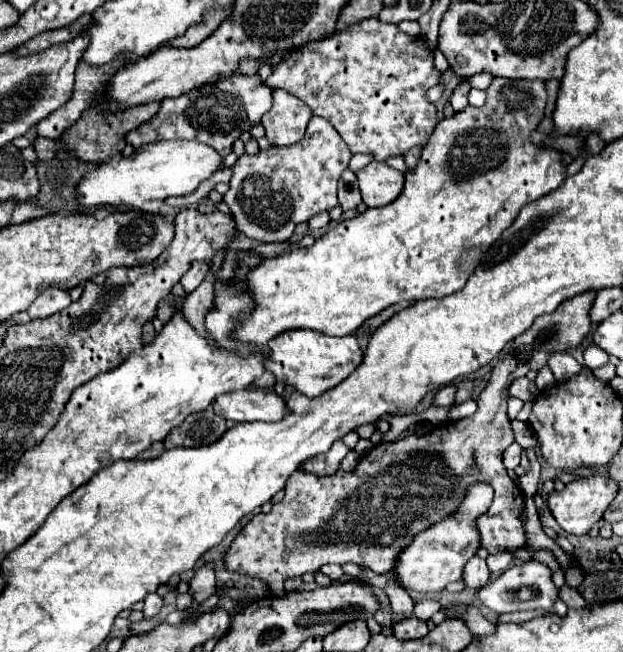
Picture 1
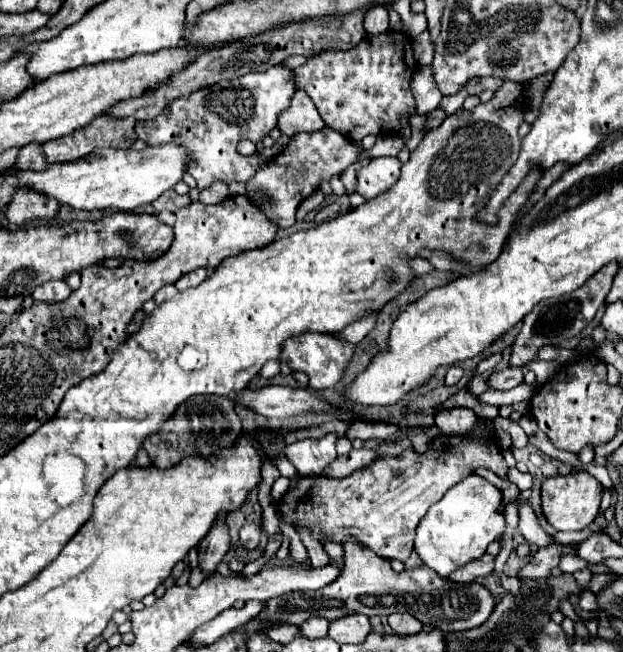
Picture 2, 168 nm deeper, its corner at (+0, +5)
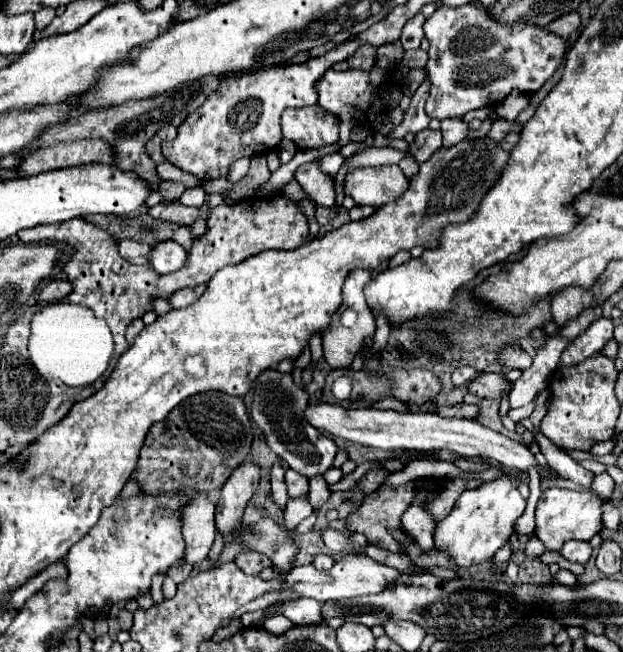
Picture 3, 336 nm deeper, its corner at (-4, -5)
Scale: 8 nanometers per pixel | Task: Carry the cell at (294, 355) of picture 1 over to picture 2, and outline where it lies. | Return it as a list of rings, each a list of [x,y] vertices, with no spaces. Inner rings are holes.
[[[302,332],[296,338],[288,338],[284,342],[282,352],[280,352],[280,362],[286,362],[292,372],[304,372],[310,378],[308,386],[312,390],[324,390],[324,388],[334,388],[342,380],[354,350],[356,350],[356,344],[340,340],[334,334]]]

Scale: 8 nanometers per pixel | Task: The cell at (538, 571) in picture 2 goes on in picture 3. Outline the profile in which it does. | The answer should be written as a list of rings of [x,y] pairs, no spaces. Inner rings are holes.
[[[570,540],[564,544],[564,548],[560,550],[560,554],[564,558],[568,558],[570,562],[578,562],[578,564],[586,564],[592,556],[592,546],[590,542],[578,542],[578,540]]]

